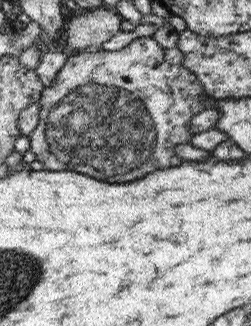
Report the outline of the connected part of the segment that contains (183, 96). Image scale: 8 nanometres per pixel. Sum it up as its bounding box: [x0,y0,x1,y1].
[31,36,210,183]

